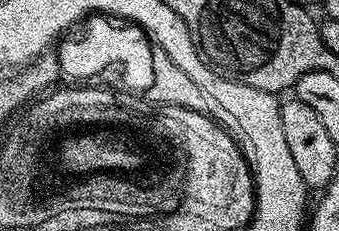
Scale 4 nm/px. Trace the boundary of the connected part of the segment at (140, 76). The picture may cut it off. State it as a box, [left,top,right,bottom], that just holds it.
[59,16,154,95]

